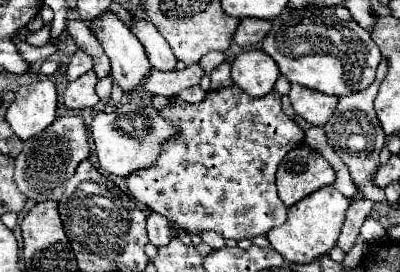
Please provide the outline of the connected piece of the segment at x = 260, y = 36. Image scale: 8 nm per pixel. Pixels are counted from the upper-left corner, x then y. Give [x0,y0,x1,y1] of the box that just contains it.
[233,17,271,47]

